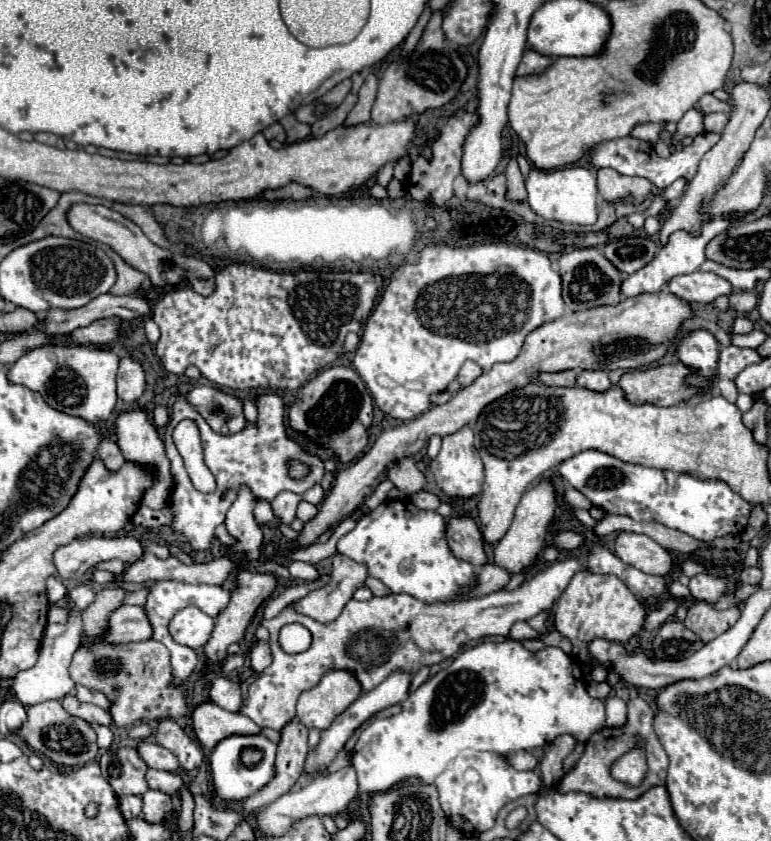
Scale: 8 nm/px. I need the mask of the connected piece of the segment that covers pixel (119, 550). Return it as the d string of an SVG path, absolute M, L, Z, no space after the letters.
M84 536L76 538L54 552L54 566L64 580L78 580L90 568L104 560L124 560L128 564L138 562L144 556L140 540L134 536Z

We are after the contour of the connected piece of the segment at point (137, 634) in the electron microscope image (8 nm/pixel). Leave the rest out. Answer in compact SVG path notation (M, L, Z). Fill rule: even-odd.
M122 606L110 616L110 628L106 640L112 644L120 642L140 642L152 636L152 624L140 606Z

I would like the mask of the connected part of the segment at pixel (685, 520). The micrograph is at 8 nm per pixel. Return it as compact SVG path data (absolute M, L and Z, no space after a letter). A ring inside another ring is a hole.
M598 450L580 452L578 456L564 460L558 470L564 480L568 480L576 490L580 490L588 500L608 514L660 522L698 540L710 542L724 534L740 534L750 518L752 506L724 480L702 480L692 474L646 468L640 464L622 462Z

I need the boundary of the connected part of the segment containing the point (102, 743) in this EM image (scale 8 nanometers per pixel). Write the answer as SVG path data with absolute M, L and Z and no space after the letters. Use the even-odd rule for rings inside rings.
M94 724L92 728L94 728L96 734L98 734L98 746L100 746L100 748L110 748L110 744L112 744L112 740L114 740L112 730L110 730L108 726L98 726L98 724Z

